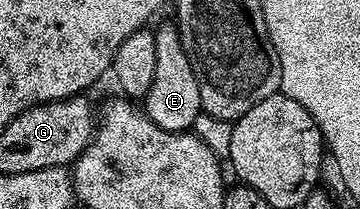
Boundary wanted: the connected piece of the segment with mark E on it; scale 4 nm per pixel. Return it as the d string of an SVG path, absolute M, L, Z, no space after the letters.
M168 21L154 28L157 45L157 71L153 77L153 85L149 85L149 93L145 100L147 116L153 125L161 125L166 131L191 131L197 117L201 114L201 89L197 89L197 81L193 69L189 65L189 57L183 48L179 36L179 28Z

